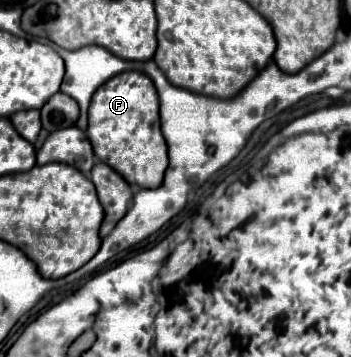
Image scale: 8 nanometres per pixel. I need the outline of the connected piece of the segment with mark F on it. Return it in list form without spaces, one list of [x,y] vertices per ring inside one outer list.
[[[137,71],[119,73],[101,85],[89,105],[87,137],[95,157],[117,171],[129,185],[155,189],[167,169],[167,143],[159,127],[159,99],[147,75]]]

